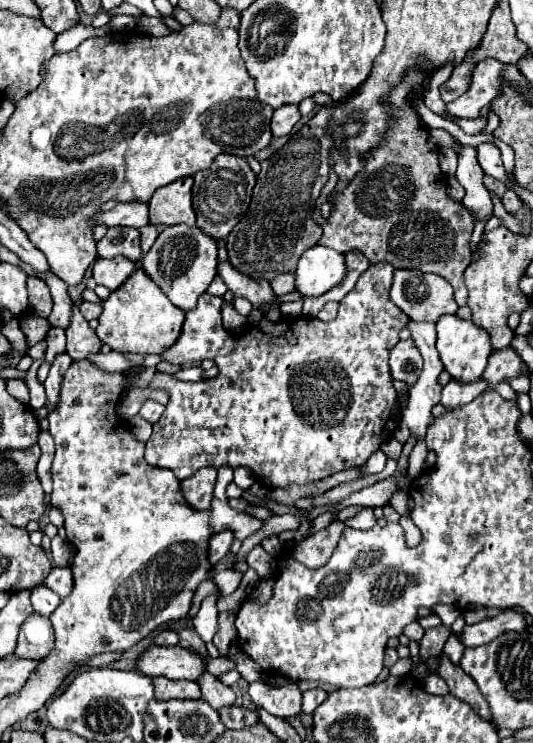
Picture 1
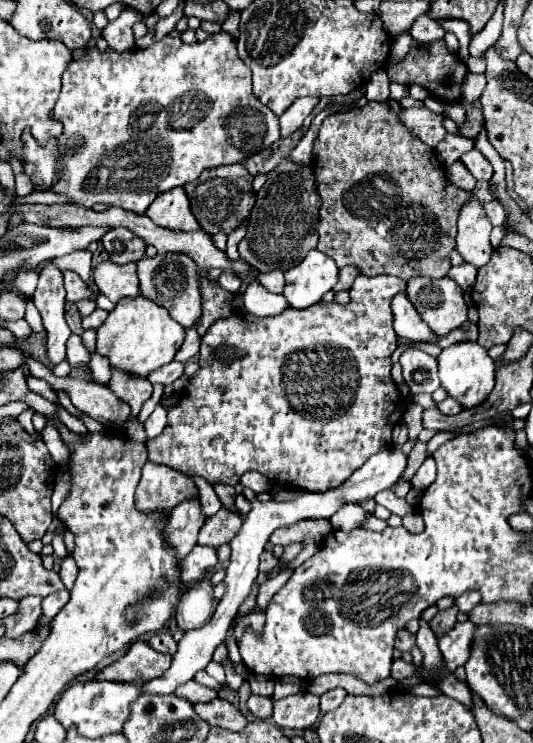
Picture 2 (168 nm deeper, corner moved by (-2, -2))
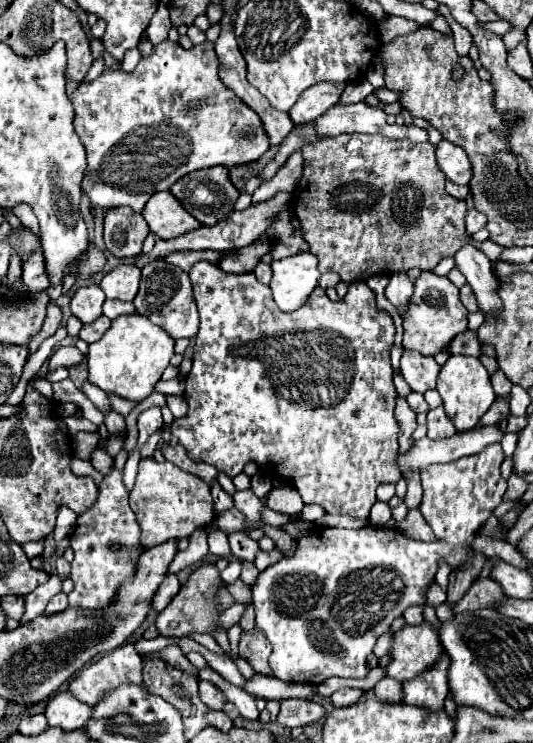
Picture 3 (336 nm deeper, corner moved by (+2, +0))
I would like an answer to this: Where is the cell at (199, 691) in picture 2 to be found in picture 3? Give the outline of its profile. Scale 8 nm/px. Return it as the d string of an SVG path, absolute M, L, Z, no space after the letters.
M199 680L199 698L205 706L209 706L211 710L223 710L223 704L225 704L225 696L223 692L213 686L211 682L203 682Z

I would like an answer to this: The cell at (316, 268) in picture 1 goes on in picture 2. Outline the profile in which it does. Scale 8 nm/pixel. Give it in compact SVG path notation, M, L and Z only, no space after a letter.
M311 250L301 264L283 272L285 288L283 296L291 308L309 308L317 304L325 292L329 292L337 282L339 268L331 258L319 250Z

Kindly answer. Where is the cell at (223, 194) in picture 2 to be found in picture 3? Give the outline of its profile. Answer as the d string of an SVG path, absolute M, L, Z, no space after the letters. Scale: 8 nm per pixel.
M225 166L195 170L195 172L183 176L183 180L175 182L171 186L171 192L177 196L177 200L183 204L183 208L203 226L211 226L211 224L217 224L219 220L225 220L233 210L233 202L239 198L239 190L233 186L231 178L229 178L229 168L225 168Z

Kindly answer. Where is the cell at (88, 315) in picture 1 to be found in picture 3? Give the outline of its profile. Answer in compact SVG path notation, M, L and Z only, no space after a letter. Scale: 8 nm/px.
M99 316L95 322L91 322L91 324L83 324L83 328L81 328L81 332L79 332L79 338L81 340L85 340L85 342L95 342L95 340L99 340L101 336L103 336L103 332L109 328L109 318L107 316Z

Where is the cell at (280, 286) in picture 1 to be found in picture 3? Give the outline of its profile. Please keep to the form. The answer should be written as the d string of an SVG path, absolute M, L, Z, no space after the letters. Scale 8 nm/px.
M259 262L257 266L255 266L255 276L257 276L257 280L261 282L261 284L269 284L271 282L271 266L269 264L265 264L265 262Z

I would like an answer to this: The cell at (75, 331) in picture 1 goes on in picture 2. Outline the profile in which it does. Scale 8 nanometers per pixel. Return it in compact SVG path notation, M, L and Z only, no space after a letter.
M93 352L93 354L91 354L91 370L95 372L93 378L95 378L97 384L103 384L103 386L109 384L109 380L111 380L111 370L109 370L107 358L103 360L97 352Z

